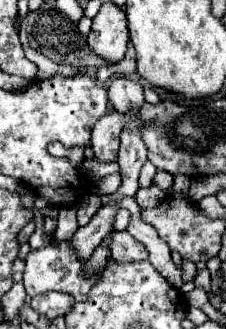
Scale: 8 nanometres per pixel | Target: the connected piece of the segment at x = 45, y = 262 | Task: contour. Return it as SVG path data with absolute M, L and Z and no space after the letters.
M64 240L60 244L48 244L48 246L40 248L40 250L30 250L30 254L26 258L24 286L26 286L28 296L36 296L36 294L56 290L56 292L64 292L64 294L74 296L78 302L84 302L88 298L90 288L96 284L100 274L102 274L102 270L88 276L86 274L86 262L78 260L76 250L72 248L72 240Z

